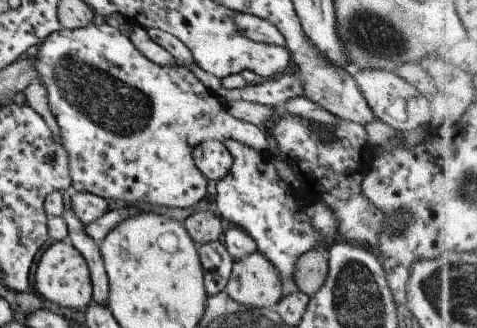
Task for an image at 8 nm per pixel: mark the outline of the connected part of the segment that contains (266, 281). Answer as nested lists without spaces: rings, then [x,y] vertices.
[[[259,251],[233,265],[225,292],[238,304],[250,308],[275,308],[282,300],[278,270]]]

